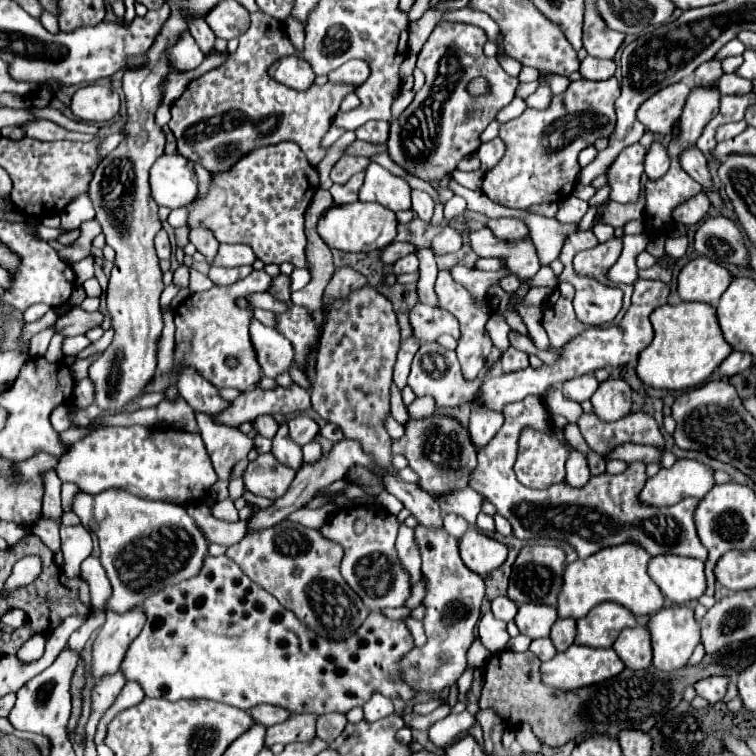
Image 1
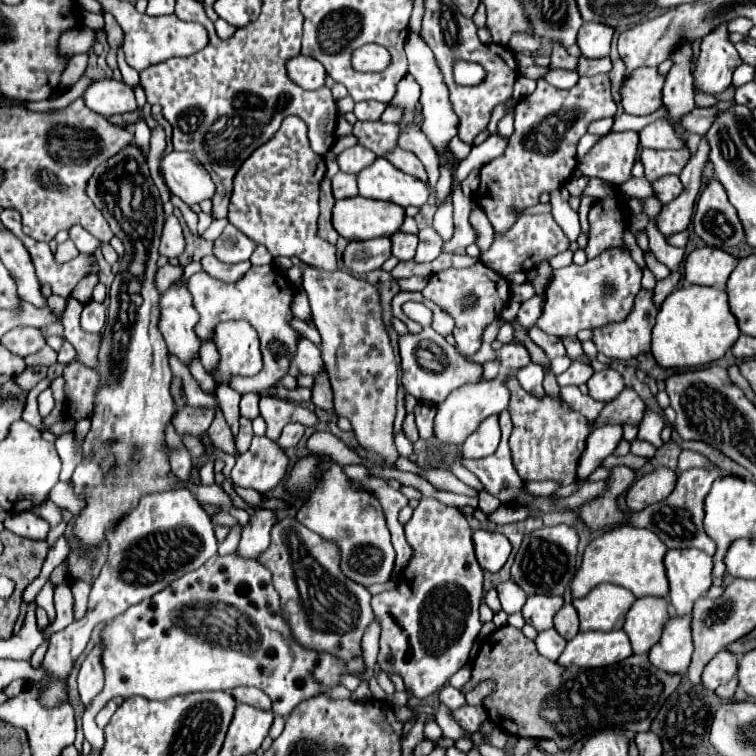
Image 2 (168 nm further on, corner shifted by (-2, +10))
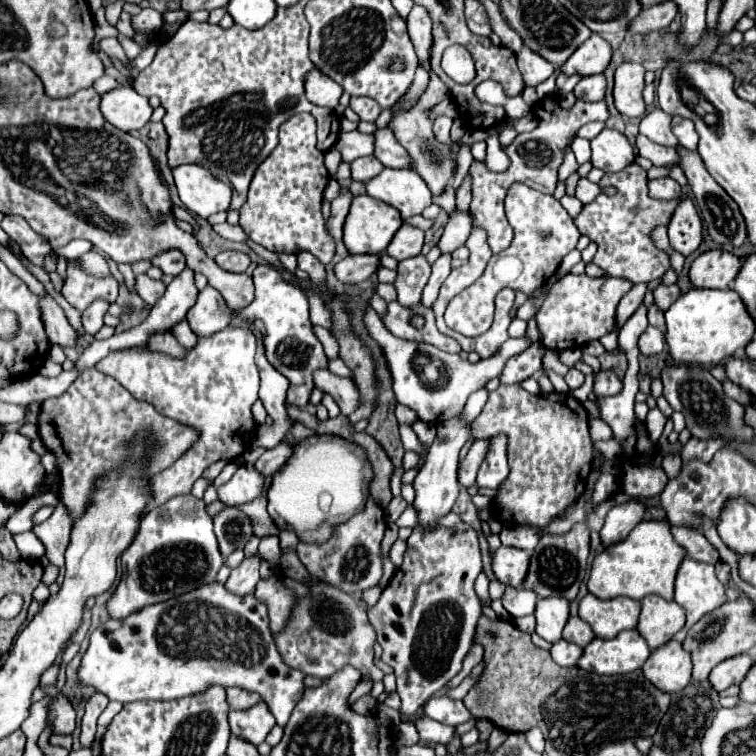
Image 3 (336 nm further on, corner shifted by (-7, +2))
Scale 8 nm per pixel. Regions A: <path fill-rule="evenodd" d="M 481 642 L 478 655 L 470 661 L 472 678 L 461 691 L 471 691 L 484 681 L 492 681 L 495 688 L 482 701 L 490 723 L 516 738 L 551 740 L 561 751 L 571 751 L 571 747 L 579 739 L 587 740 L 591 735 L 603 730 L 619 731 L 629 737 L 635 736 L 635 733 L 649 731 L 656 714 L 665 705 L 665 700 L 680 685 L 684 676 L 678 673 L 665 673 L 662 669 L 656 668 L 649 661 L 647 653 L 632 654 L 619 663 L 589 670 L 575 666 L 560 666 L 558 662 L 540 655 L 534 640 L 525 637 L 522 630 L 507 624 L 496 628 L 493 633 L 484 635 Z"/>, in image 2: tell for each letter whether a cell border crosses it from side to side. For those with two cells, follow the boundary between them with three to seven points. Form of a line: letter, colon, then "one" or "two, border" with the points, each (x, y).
A: one

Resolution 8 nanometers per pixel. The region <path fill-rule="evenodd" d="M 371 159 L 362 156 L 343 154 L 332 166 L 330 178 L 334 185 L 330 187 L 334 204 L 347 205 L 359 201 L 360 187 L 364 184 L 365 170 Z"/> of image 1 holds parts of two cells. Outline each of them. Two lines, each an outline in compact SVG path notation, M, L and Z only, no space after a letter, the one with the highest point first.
M343 154L340 160L332 166L330 178L334 184L345 184L353 175L365 172L371 159L362 156Z
M361 172L357 175L353 175L345 184L332 185L329 192L333 197L334 204L347 205L359 201L360 187L364 184L364 177L365 172Z

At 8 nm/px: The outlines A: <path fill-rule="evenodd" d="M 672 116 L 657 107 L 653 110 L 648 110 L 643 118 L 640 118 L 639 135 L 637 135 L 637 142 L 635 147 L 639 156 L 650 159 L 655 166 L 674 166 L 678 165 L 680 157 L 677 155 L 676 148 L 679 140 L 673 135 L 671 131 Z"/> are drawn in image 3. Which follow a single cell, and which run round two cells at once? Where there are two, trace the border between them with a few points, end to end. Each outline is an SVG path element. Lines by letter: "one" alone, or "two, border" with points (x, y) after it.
A: two, border (639, 134), (645, 134), (659, 144), (675, 148)

